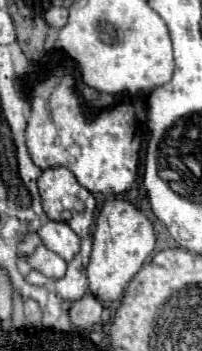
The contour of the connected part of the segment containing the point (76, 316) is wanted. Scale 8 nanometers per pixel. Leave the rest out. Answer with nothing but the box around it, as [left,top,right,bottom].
[69,296,103,330]

